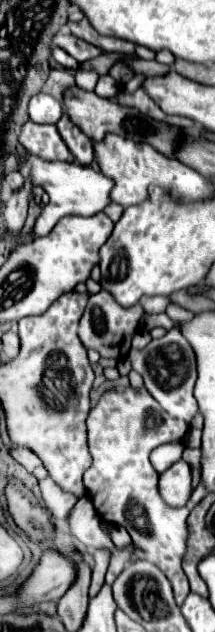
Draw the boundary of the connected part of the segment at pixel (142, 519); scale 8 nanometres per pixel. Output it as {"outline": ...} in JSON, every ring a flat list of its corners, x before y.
{"outline":[[114,387,106,391,100,401,90,409,88,445,92,453,92,467,84,473,88,497,92,499,102,521,124,527,136,551,134,559,156,563,168,577,176,603,182,605,190,593,188,579,182,571,182,557,186,551,186,517,188,509,172,509,158,493,158,473,152,469,150,453,164,443,184,443,188,425,170,417,146,389]]}

